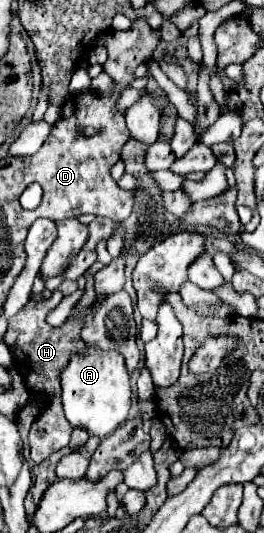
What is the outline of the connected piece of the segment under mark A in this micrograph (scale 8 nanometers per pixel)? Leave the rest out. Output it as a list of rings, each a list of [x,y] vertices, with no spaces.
[[[85,346],[85,352],[73,352],[69,364],[61,372],[61,400],[65,418],[73,428],[85,428],[91,436],[105,438],[115,432],[127,418],[131,408],[131,386],[121,352],[101,352],[101,348]]]

